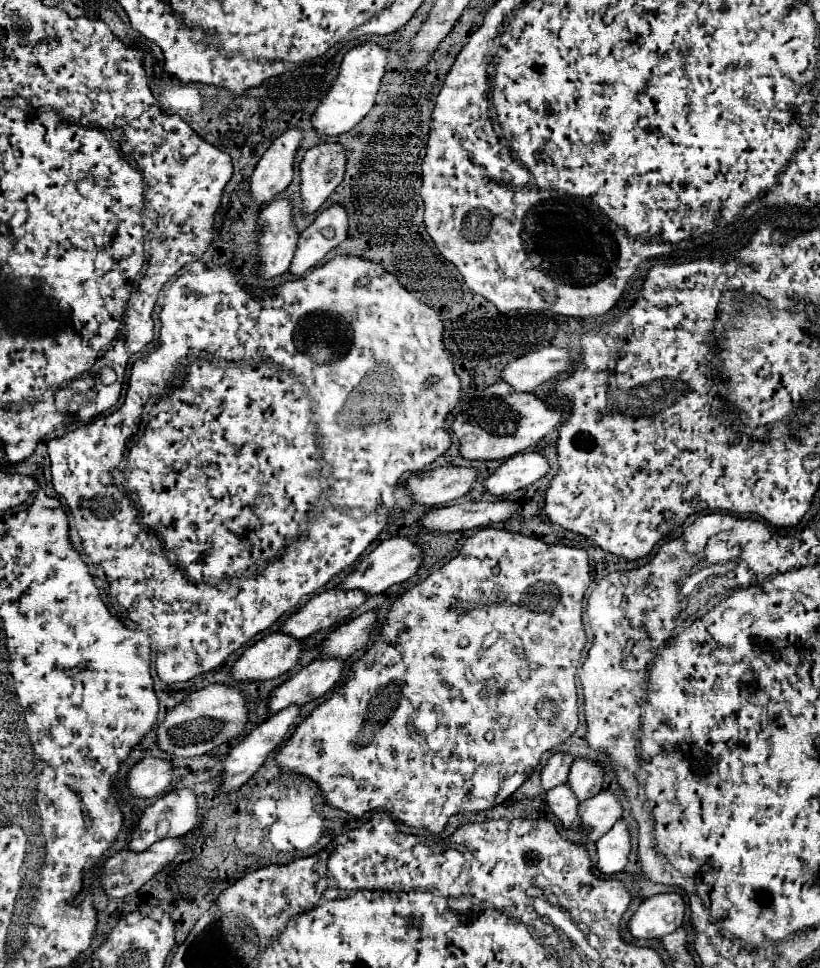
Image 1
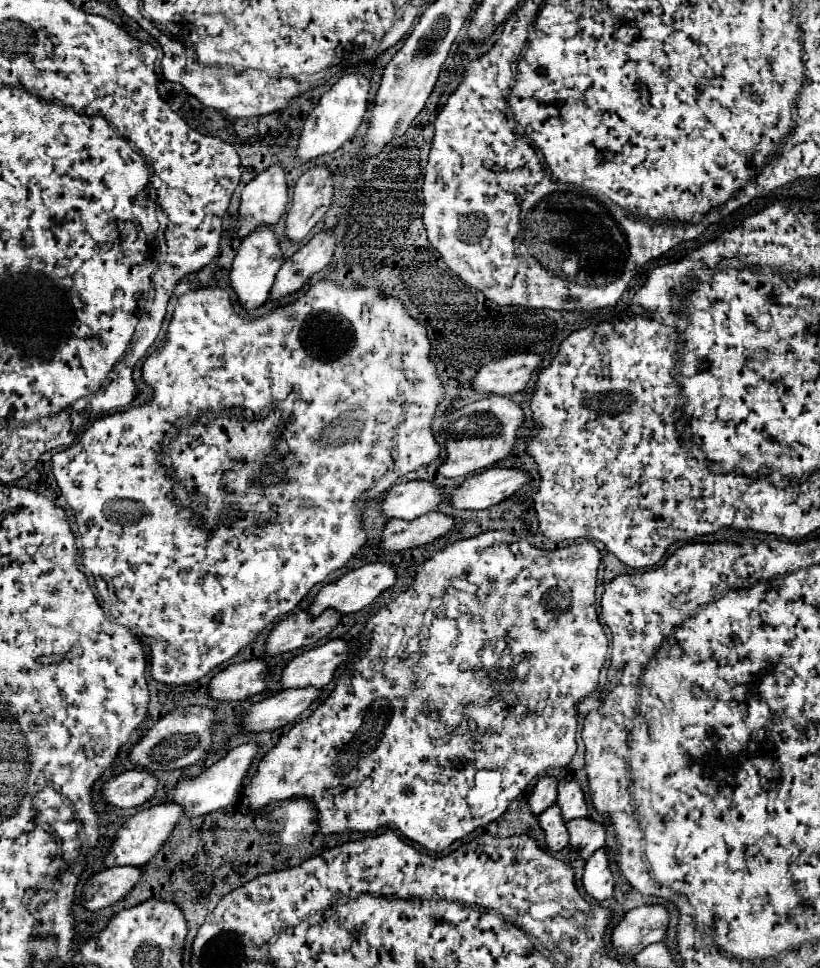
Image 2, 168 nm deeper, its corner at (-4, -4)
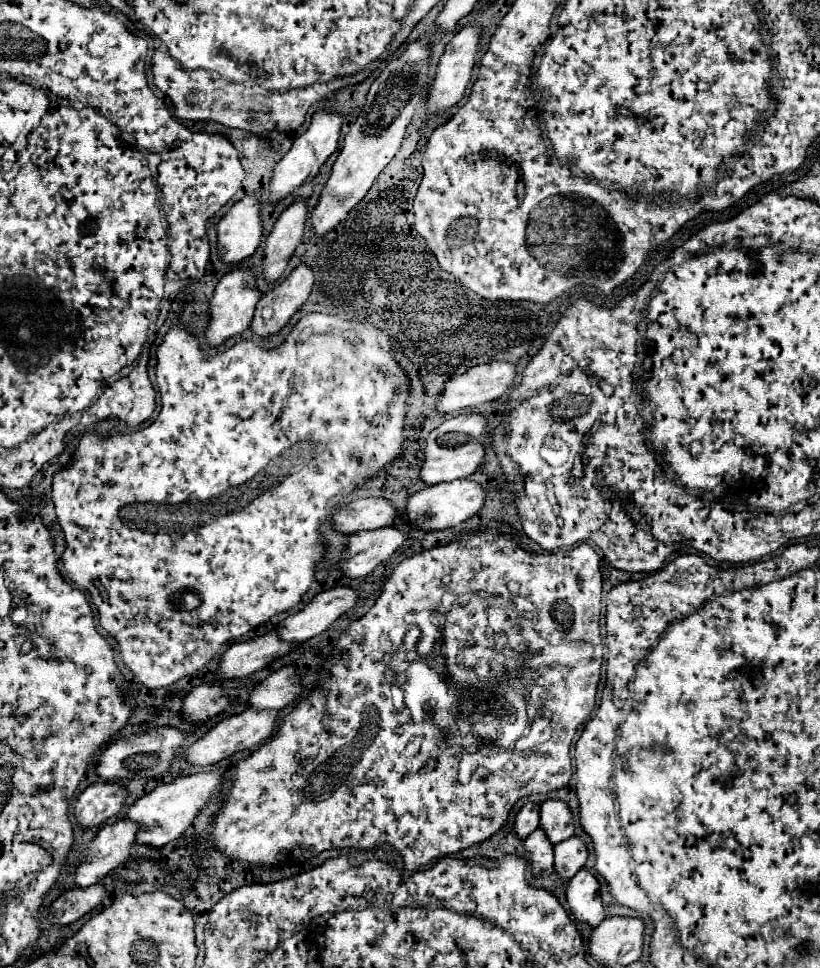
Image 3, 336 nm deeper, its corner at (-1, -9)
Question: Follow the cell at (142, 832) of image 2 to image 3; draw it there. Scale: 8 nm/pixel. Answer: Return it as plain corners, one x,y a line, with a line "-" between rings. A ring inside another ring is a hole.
115,821
113,825
103,825
93,841
85,845
85,861
75,869
75,885
89,887
99,883
109,871
123,865
131,855
129,849
135,843
139,827
129,821

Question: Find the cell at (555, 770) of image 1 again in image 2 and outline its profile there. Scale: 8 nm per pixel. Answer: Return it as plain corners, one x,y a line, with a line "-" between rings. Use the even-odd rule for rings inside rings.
542,776
530,796
532,812
540,814
548,806
552,806
556,802
556,794
558,794
558,780
554,776

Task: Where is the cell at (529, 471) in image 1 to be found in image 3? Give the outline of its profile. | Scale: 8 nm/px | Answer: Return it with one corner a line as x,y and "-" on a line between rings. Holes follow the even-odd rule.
457,479
451,483
437,483
413,493
407,499
403,519
411,527
421,531
443,531
473,517
483,507
483,503
485,503
485,491
481,489
479,483
473,483
469,479

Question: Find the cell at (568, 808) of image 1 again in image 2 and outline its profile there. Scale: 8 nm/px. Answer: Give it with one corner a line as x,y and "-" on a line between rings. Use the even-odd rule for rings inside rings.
550,806
548,810
544,810
540,816
540,826
546,832
546,844
550,850
562,850
564,846
568,846
570,836
568,836
568,828
566,828
566,820
562,818
562,810
558,810
558,806

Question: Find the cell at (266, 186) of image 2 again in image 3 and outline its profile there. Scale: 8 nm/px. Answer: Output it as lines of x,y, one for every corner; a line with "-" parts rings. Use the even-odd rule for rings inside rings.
255,195
237,201
217,225
217,253
225,265
251,257
263,237
261,209

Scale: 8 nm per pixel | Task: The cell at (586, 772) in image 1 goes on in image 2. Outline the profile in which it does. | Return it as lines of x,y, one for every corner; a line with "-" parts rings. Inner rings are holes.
568,776
568,778
562,778
562,780
560,780
556,804
562,808
562,816
564,816
566,820
580,818
580,816
586,816
586,814
588,814
586,794
584,794
578,778

